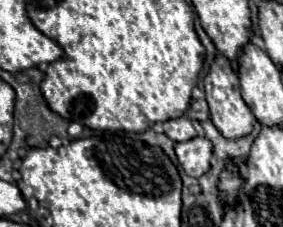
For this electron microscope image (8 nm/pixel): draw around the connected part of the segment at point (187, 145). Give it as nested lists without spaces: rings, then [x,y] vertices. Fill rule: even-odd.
[[[194,137],[184,143],[174,145],[176,157],[182,165],[182,169],[190,177],[200,177],[210,169],[210,157],[212,157],[212,143],[206,137]]]

